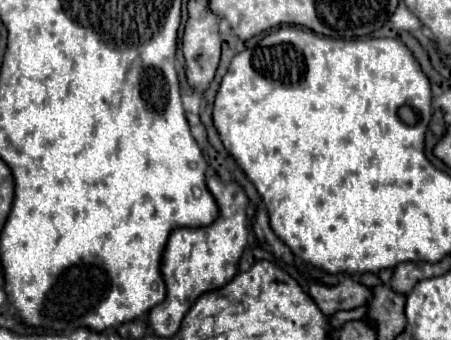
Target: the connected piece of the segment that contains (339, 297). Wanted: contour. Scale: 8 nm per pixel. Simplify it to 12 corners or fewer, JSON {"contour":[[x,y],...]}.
{"contour":[[344,278],[312,284],[310,298],[326,318],[368,304],[370,288]]}

